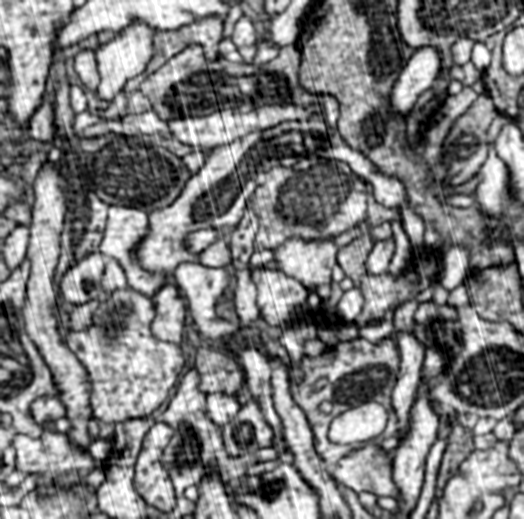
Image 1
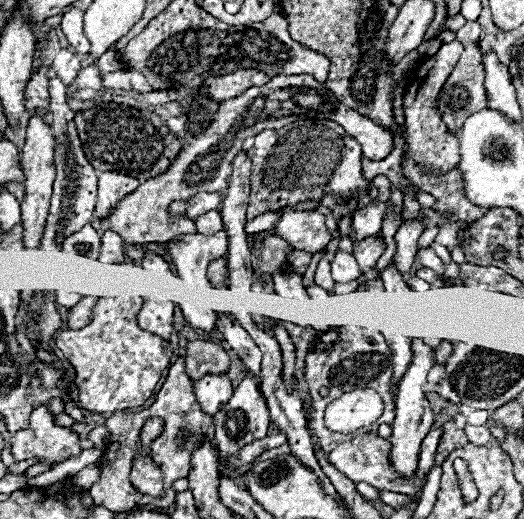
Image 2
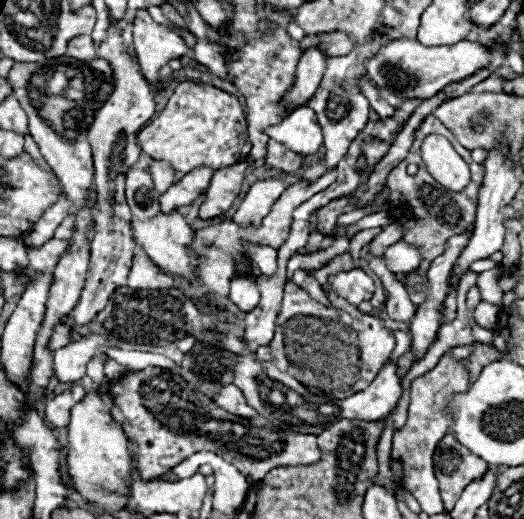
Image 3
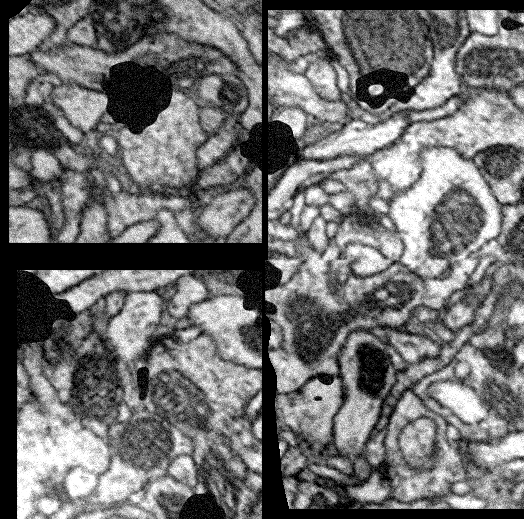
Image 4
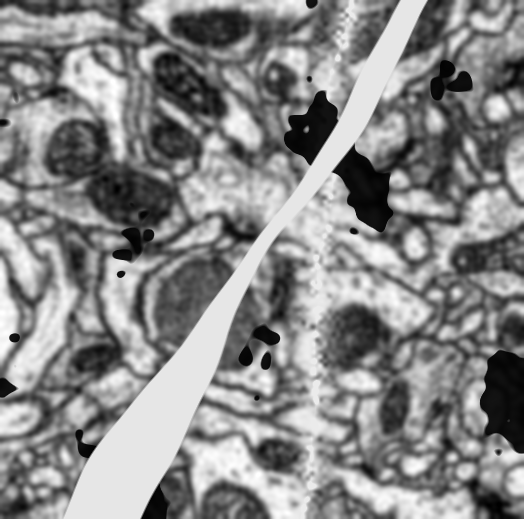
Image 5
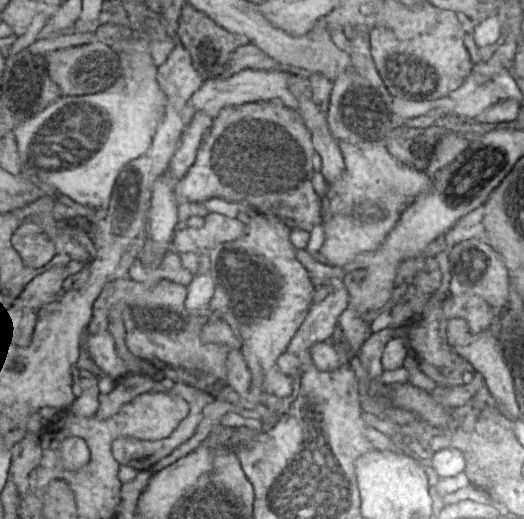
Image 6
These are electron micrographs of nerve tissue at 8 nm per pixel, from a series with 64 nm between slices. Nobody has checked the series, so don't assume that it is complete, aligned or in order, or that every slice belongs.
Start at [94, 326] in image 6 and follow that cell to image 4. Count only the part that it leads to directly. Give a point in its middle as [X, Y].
[299, 204]

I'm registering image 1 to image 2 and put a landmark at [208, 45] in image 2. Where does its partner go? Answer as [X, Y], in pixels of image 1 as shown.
[219, 88]

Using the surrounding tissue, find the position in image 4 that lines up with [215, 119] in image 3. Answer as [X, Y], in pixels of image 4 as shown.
[153, 165]

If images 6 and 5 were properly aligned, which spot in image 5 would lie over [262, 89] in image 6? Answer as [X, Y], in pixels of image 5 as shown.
[124, 306]

